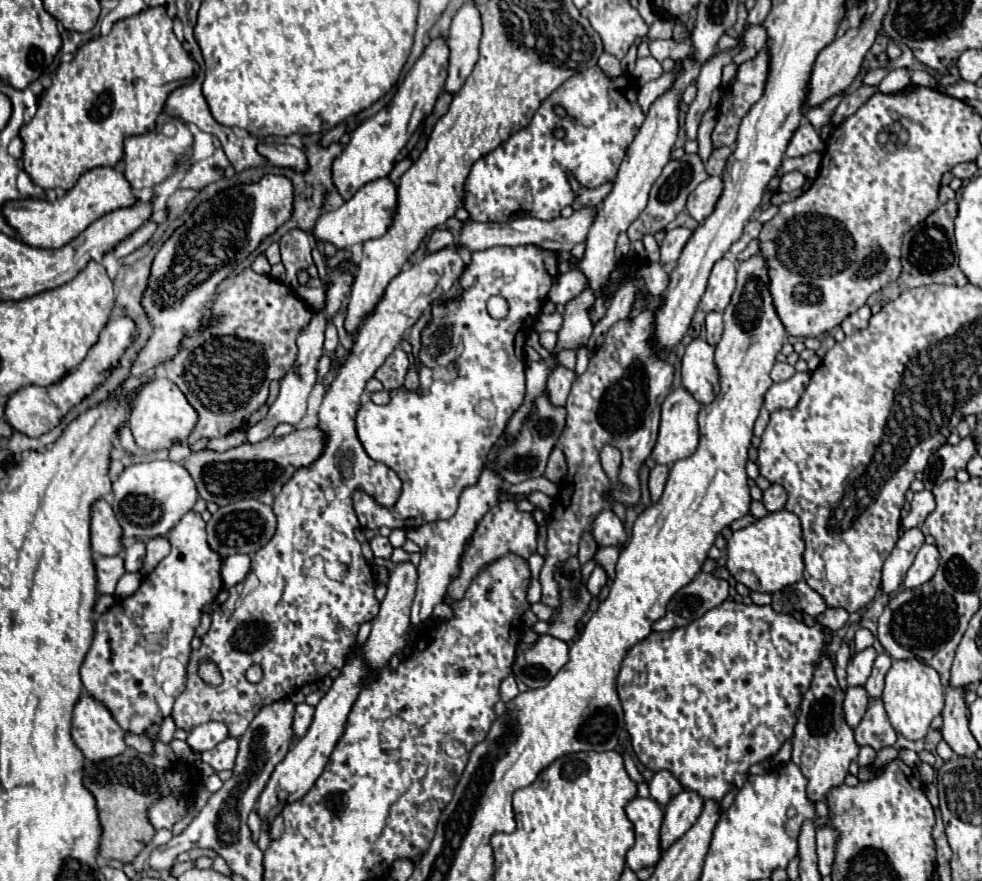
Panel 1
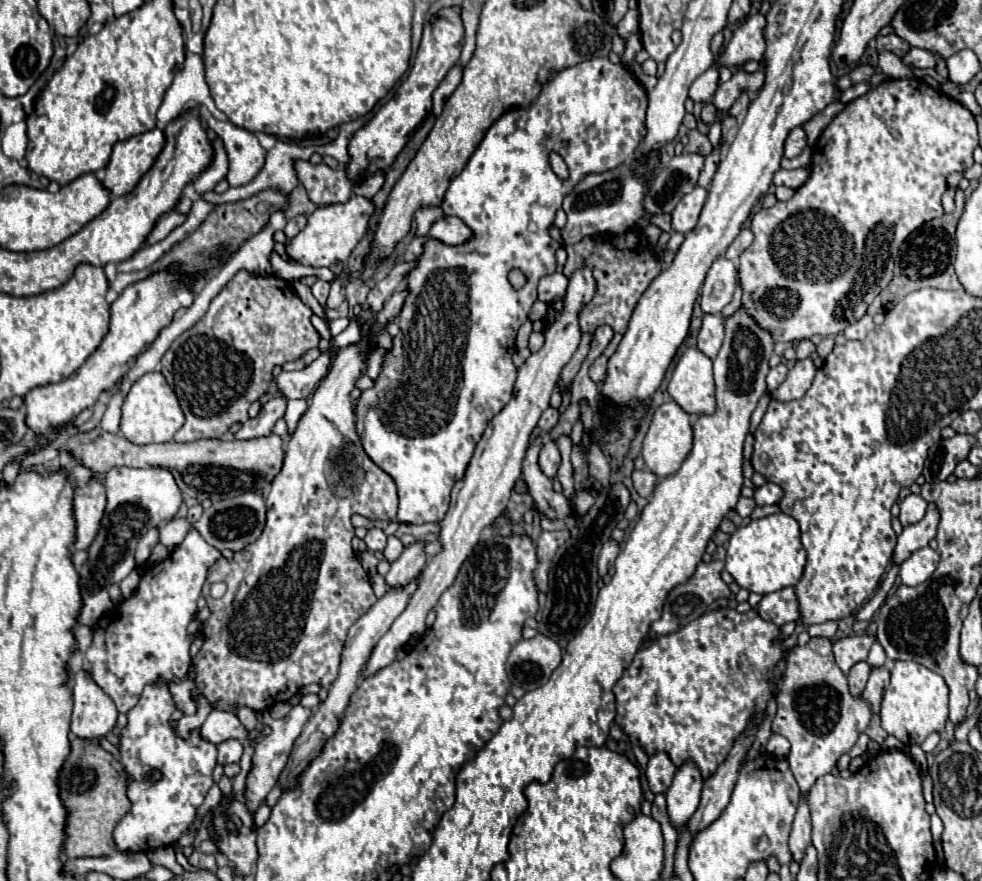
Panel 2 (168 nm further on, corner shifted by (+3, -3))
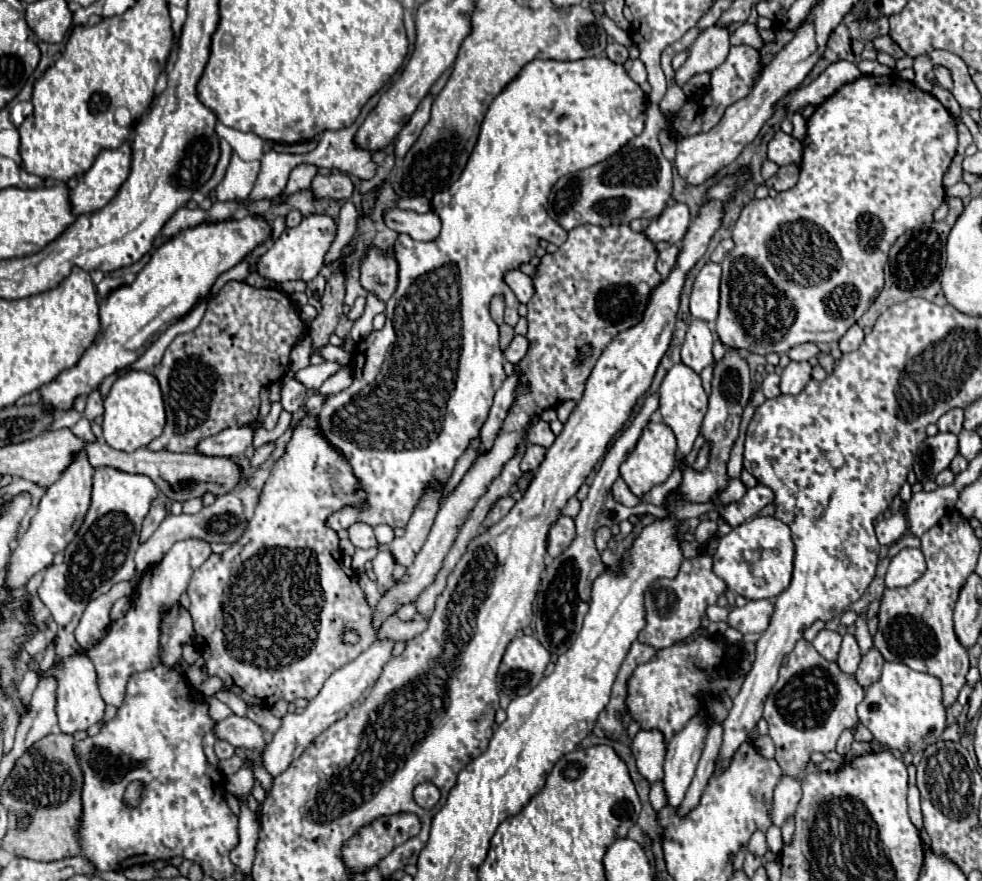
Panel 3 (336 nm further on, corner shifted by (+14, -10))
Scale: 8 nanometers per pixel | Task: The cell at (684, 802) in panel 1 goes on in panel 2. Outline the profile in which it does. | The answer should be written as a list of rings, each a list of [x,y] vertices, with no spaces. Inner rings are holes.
[[[688,759],[684,765],[678,767],[678,771],[672,779],[672,785],[666,791],[668,815],[676,829],[680,825],[684,825],[698,809],[702,785],[704,785],[704,779],[694,761]]]

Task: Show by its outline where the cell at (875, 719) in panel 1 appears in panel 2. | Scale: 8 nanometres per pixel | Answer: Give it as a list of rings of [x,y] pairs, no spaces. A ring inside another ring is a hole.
[[[882,665],[882,667],[872,667],[870,679],[868,679],[866,689],[864,689],[864,693],[862,693],[862,697],[872,705],[872,713],[878,711],[880,699],[882,699],[884,691],[886,691],[888,683],[890,683],[890,671],[888,671],[888,667],[886,667],[886,665]]]

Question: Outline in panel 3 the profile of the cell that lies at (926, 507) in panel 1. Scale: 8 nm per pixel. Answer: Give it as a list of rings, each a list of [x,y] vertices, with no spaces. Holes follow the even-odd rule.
[[[903,502],[891,516],[879,520],[875,526],[875,532],[877,532],[879,544],[891,546],[893,542],[901,540],[903,534],[907,532],[907,502]]]

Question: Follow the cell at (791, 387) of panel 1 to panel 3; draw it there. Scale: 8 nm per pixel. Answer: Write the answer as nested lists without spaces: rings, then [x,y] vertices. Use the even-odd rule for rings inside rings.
[[[789,362],[789,366],[781,374],[781,392],[799,394],[809,380],[811,380],[809,362]]]

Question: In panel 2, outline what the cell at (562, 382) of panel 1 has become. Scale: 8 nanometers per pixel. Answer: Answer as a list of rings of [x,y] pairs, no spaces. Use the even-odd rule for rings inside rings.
[[[548,407],[548,409],[544,411],[544,415],[540,417],[540,423],[538,423],[538,427],[542,429],[542,433],[550,433],[550,431],[552,431],[552,427],[558,423],[558,417],[560,417],[558,409]]]

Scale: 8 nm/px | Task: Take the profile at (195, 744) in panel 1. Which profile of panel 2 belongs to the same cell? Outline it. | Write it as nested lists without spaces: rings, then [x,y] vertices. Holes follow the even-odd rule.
[[[212,709],[208,719],[202,725],[202,735],[210,743],[222,743],[226,739],[248,739],[248,729],[240,723],[236,713]]]

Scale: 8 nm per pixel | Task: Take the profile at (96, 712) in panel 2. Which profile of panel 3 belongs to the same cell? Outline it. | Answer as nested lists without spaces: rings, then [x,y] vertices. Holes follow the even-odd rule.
[[[75,654],[67,660],[63,660],[61,664],[57,664],[55,668],[51,668],[49,672],[53,672],[59,680],[57,686],[57,718],[59,718],[59,728],[65,734],[75,734],[79,730],[87,730],[89,726],[97,724],[103,720],[103,712],[105,712],[105,702],[97,690],[97,676],[95,676],[95,668],[93,662],[85,656],[85,654]]]

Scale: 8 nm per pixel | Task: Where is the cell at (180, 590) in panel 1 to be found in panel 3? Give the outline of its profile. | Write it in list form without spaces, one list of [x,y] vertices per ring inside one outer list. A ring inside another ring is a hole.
[[[183,540],[173,544],[173,548],[165,554],[165,558],[157,564],[153,564],[145,574],[141,574],[135,594],[131,598],[129,612],[115,620],[105,636],[93,644],[85,654],[91,658],[97,670],[97,684],[101,698],[105,704],[111,704],[115,708],[121,706],[125,698],[125,686],[127,680],[137,674],[151,670],[161,664],[159,658],[159,636],[161,636],[161,622],[167,614],[167,610],[175,604],[179,604],[179,598],[183,592],[187,592],[189,580],[193,572],[211,556],[211,546],[203,540]]]

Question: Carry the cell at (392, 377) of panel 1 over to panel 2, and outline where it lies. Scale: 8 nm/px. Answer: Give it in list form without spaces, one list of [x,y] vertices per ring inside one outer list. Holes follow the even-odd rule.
[[[374,347],[366,353],[366,375],[370,379],[376,379],[376,375],[380,373],[380,367],[382,367],[382,359],[386,355],[386,349],[380,349],[380,347]]]

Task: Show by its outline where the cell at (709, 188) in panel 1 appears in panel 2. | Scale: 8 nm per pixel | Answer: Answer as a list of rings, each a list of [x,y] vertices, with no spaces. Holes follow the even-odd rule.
[[[696,187],[692,193],[688,193],[680,199],[676,209],[672,211],[672,231],[688,233],[696,227],[696,221],[698,221],[702,207],[704,207],[706,195],[708,195],[706,189]]]

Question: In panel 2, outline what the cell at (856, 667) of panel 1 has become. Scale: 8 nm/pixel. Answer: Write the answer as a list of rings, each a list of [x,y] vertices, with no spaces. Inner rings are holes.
[[[850,635],[834,641],[832,651],[838,667],[844,673],[848,673],[848,667],[852,667],[852,663],[858,663],[860,659],[868,657],[870,645],[874,641],[876,641],[876,635]]]

